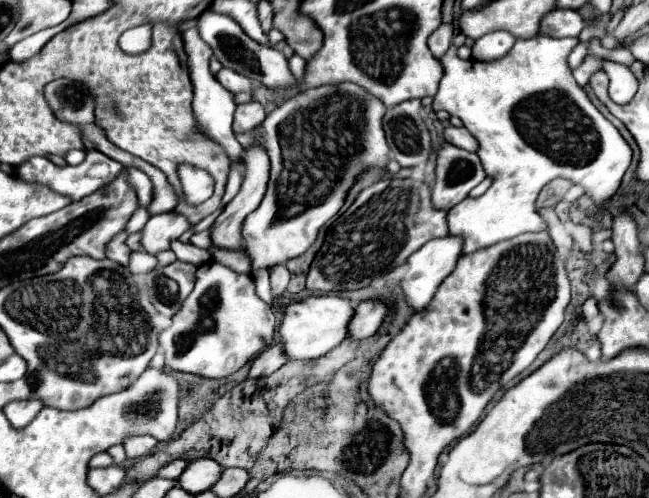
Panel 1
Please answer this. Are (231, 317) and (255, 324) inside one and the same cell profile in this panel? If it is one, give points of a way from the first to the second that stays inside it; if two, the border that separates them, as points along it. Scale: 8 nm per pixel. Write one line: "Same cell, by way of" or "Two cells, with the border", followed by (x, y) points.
Same cell, by way of (244, 321)

